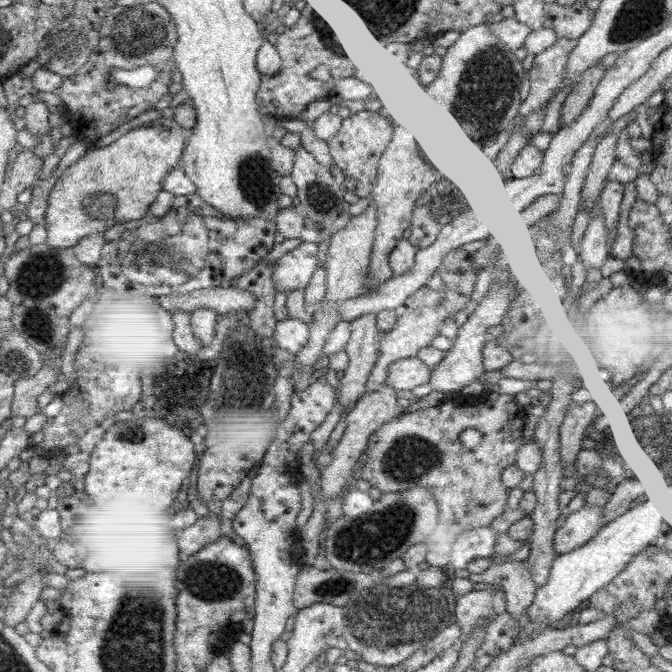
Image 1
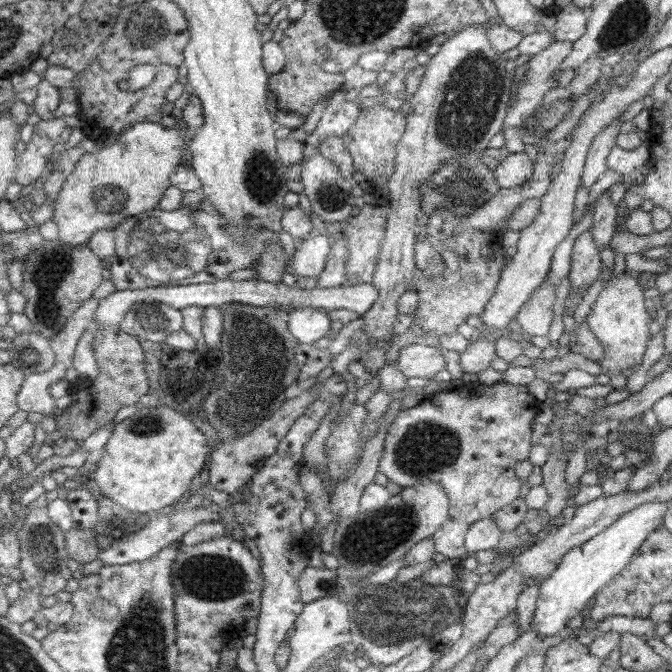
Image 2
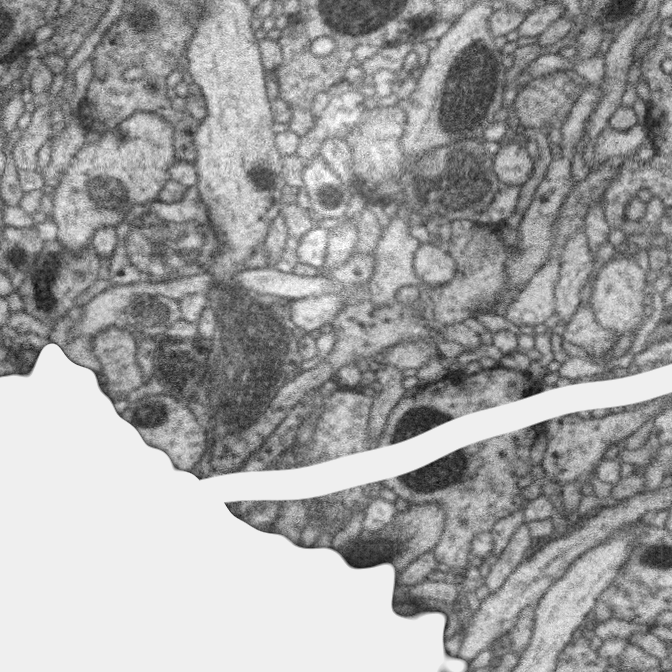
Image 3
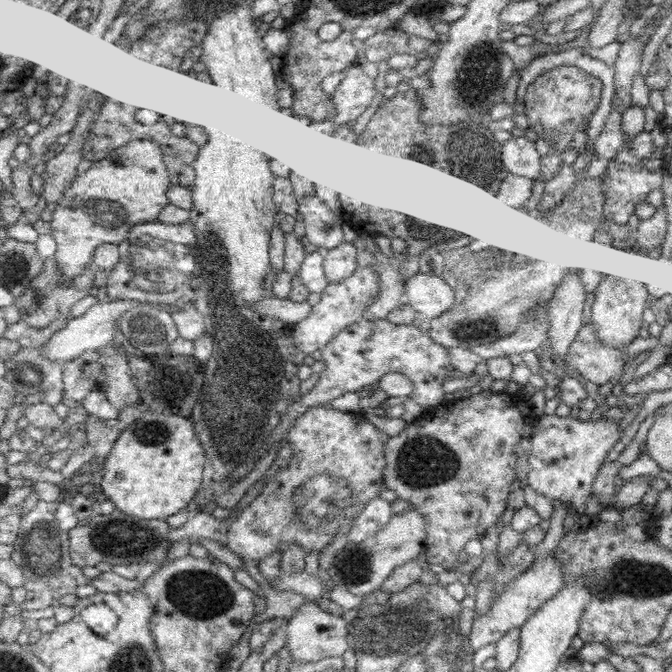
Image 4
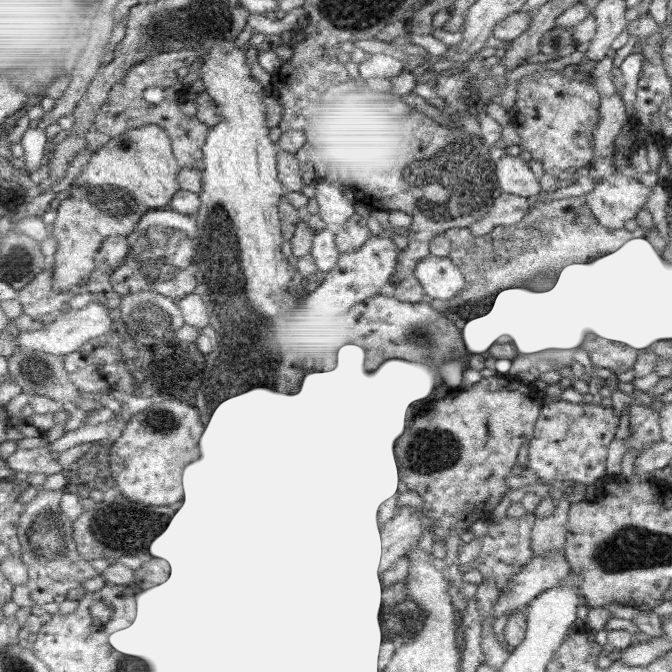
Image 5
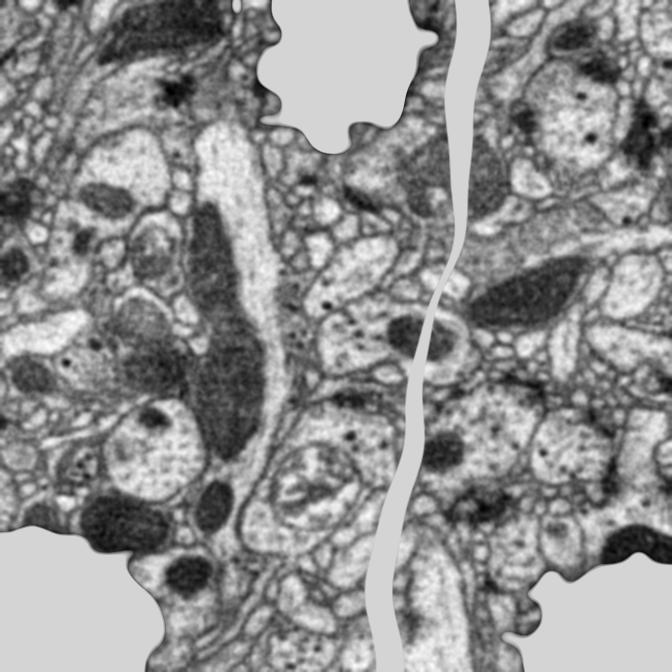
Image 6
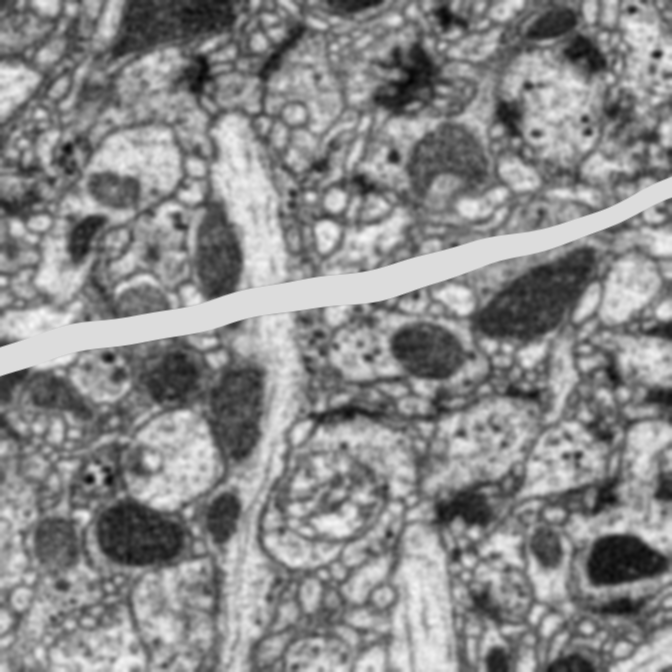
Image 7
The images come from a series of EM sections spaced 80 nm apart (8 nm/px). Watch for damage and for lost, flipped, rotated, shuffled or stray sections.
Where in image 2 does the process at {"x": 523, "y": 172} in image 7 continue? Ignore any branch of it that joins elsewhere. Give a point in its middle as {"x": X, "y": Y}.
{"x": 517, "y": 169}

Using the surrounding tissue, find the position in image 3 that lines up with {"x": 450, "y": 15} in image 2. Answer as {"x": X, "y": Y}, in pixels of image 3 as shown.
{"x": 448, "y": 7}

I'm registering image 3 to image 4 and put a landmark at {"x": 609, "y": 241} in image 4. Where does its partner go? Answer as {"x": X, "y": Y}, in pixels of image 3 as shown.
{"x": 602, "y": 240}

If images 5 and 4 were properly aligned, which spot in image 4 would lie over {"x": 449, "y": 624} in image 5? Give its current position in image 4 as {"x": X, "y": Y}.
{"x": 444, "y": 638}

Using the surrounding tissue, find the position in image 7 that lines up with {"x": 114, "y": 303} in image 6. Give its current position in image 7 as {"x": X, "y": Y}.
{"x": 116, "y": 291}

